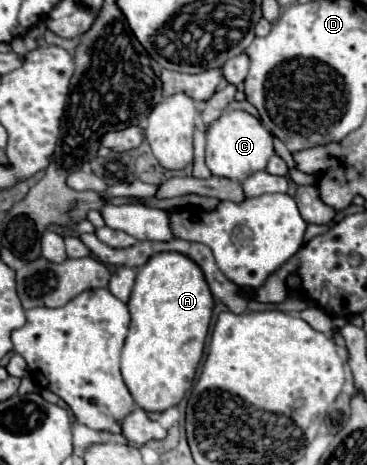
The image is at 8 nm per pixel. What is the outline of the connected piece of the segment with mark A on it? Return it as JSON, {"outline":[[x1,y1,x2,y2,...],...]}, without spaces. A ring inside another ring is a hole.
{"outline":[[158,252,142,268,138,268,136,284,128,300,132,322,122,350,122,376,128,390,132,392,132,398,142,410,162,412,166,408,176,406,184,398,186,390,192,386,198,362,202,358,204,338,208,334,212,308,214,308,214,298,210,294,208,282,200,266,192,258,180,252]]}

